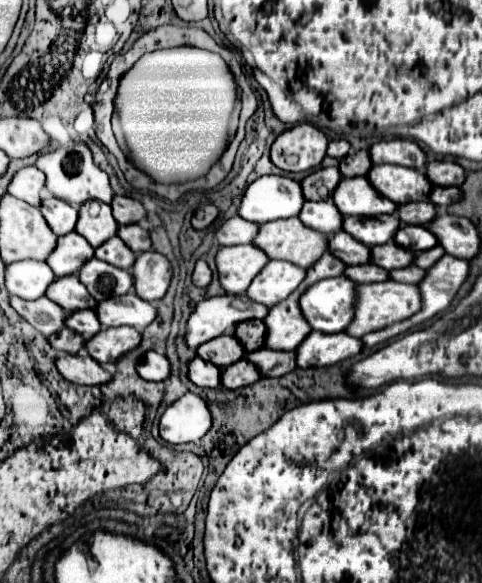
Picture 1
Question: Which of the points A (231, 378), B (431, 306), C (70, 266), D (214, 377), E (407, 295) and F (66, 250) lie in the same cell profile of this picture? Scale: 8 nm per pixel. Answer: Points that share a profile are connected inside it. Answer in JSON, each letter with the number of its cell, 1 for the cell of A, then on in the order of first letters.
{"A":1,"B":2,"C":3,"D":4,"E":5,"F":3}

